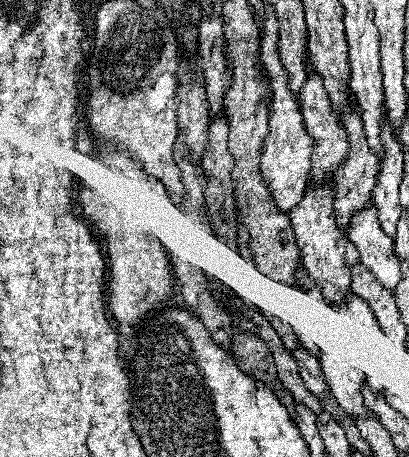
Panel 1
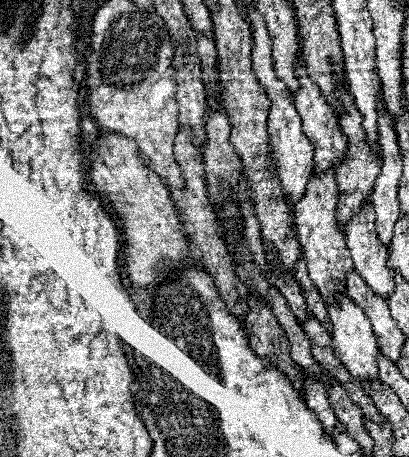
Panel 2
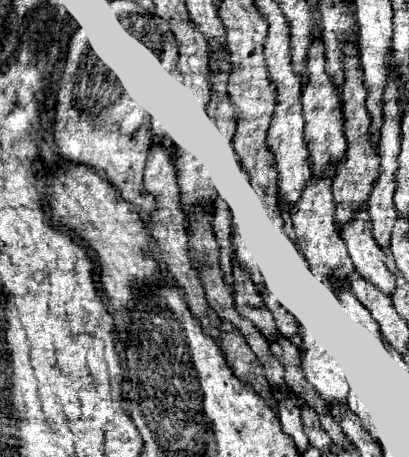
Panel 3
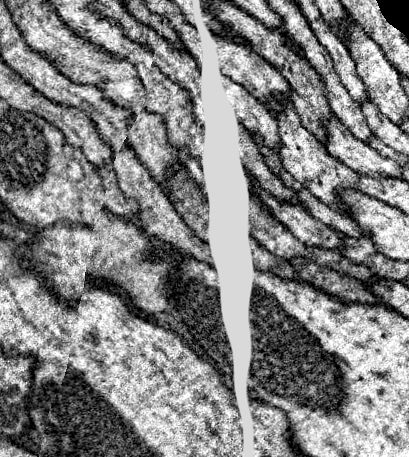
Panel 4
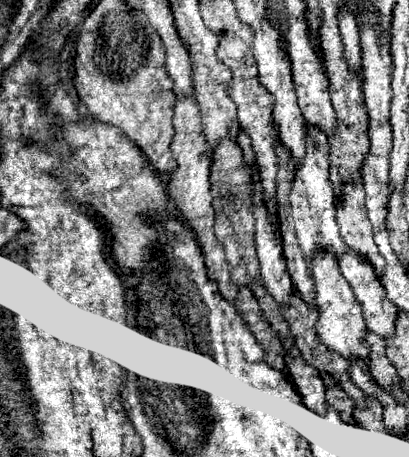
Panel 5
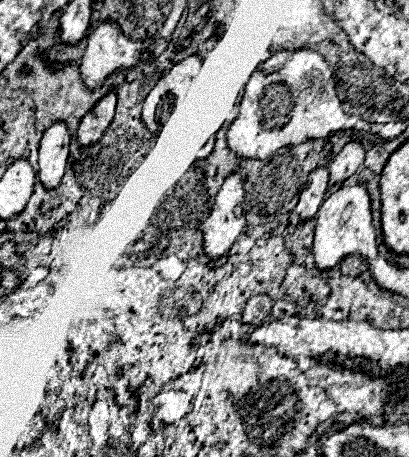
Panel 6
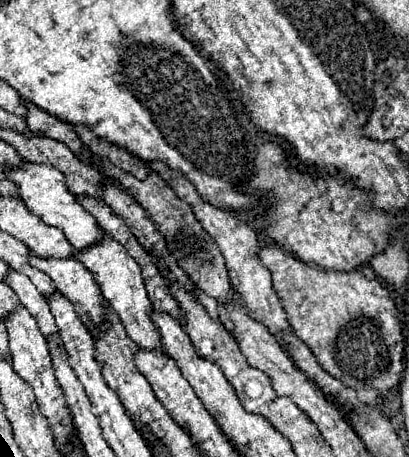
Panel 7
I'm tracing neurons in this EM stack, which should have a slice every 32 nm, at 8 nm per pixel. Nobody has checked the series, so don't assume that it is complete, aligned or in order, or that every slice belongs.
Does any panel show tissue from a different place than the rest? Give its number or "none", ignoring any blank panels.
6

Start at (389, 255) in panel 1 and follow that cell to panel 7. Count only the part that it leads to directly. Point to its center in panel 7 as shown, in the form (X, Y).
(74, 281)

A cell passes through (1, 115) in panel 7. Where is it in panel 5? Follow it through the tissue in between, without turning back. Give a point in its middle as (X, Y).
(335, 398)

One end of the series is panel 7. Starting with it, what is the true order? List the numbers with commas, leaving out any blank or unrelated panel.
7, 5, 4, 3, 2, 1

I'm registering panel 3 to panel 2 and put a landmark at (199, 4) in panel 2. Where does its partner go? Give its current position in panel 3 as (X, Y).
(207, 2)

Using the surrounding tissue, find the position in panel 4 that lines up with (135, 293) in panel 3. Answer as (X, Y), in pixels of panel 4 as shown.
(175, 298)

